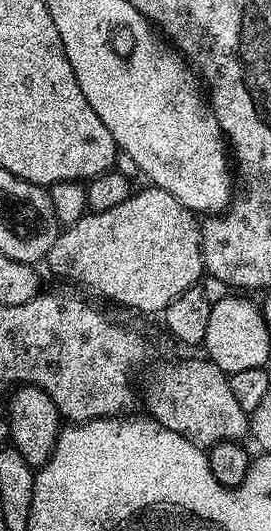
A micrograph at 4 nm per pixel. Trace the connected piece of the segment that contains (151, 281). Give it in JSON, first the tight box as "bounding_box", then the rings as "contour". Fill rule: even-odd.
{"bounding_box":[45,185,204,312],"contour":[[[154,185],[148,186],[148,188],[148,191],[136,190],[125,201],[121,201],[121,205],[113,205],[113,209],[92,211],[83,215],[81,221],[77,221],[77,225],[62,228],[55,239],[55,244],[47,251],[45,267],[48,267],[53,274],[60,275],[63,279],[72,279],[73,282],[80,283],[81,286],[88,287],[91,291],[96,291],[101,298],[112,299],[113,302],[120,303],[123,307],[132,307],[135,311],[163,312],[169,305],[169,301],[173,301],[178,295],[185,293],[185,289],[196,286],[200,282],[199,278],[204,278],[203,254],[199,240],[200,224],[197,222],[196,212],[190,211],[185,205],[181,205],[181,201],[177,201],[177,197],[169,197],[169,193],[165,193]]]}

